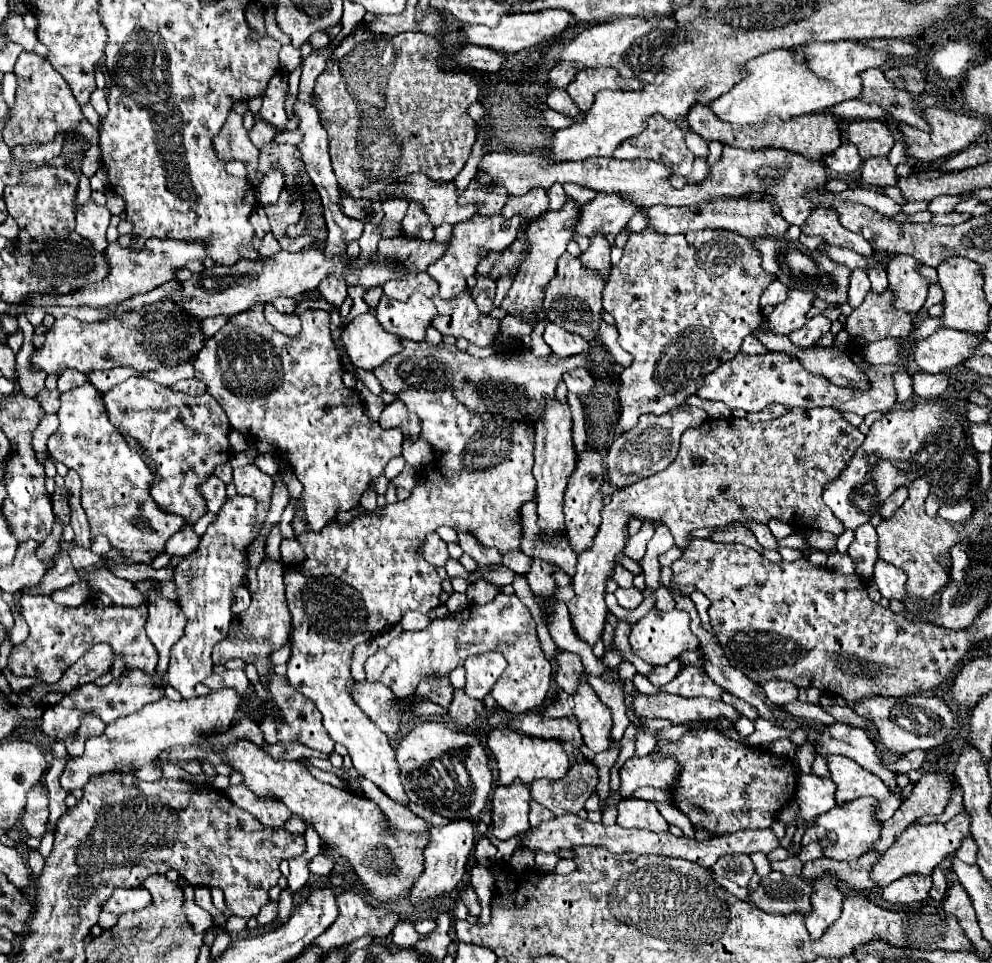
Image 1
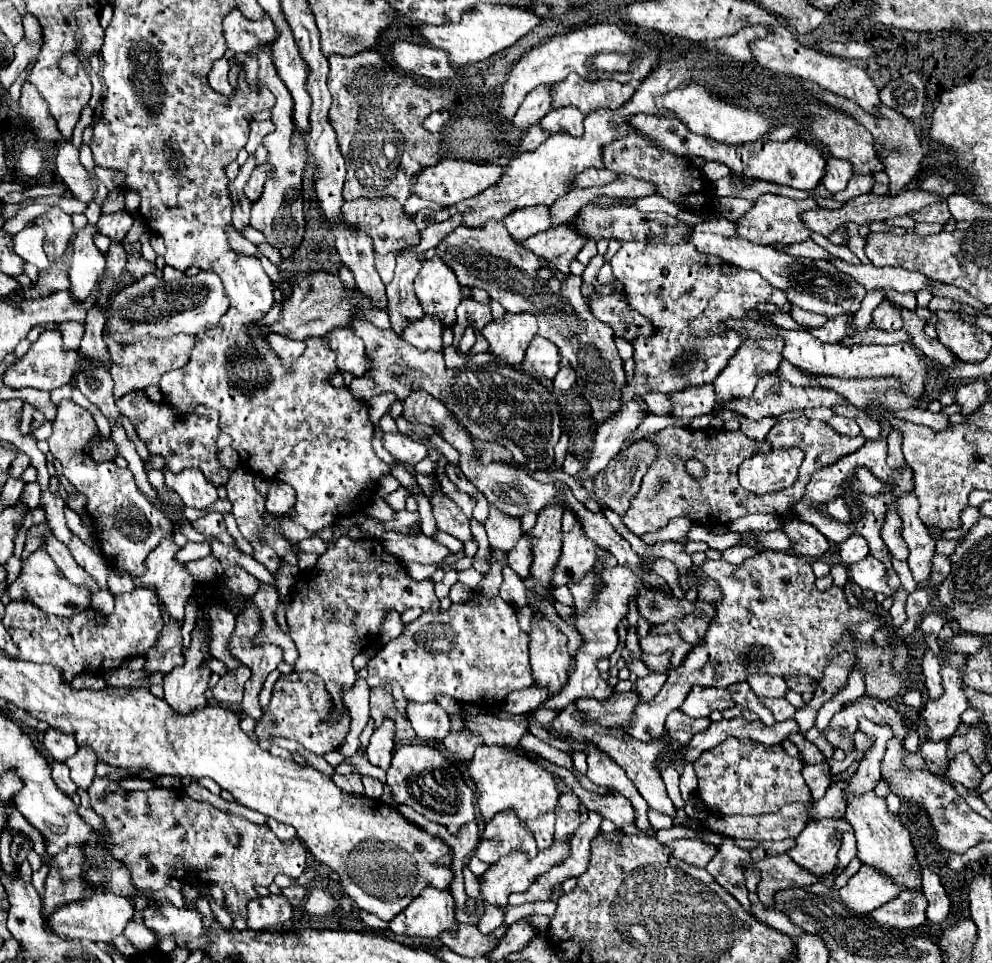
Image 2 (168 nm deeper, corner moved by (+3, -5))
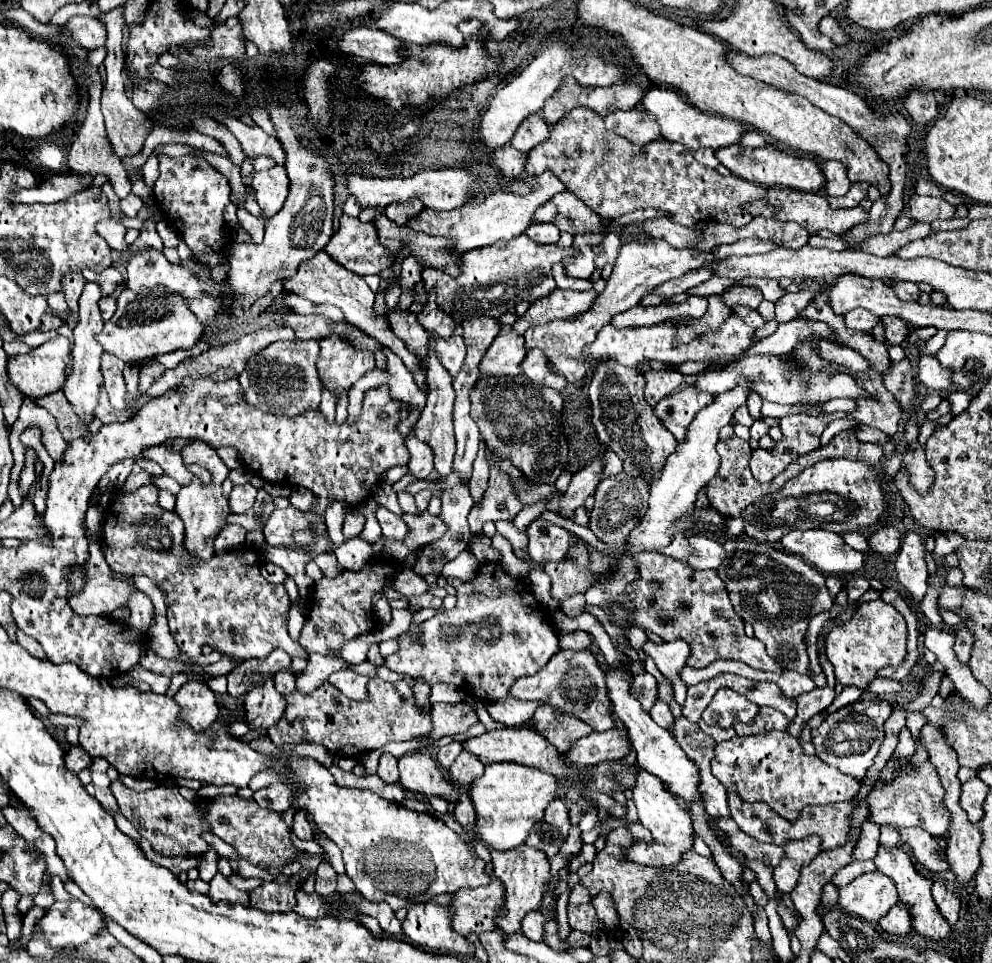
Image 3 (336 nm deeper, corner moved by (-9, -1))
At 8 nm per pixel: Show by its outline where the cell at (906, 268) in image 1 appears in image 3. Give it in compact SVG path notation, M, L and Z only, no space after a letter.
M884 317L882 325L884 325L884 337L888 337L888 345L902 345L904 343L904 339L908 335L908 327L902 319Z

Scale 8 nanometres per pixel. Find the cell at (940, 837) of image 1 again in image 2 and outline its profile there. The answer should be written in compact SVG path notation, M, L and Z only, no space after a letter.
M862 865L856 875L848 879L848 883L838 891L840 899L856 913L870 913L880 905L892 901L898 893L902 893L896 881L888 881L884 873L876 873L872 865Z

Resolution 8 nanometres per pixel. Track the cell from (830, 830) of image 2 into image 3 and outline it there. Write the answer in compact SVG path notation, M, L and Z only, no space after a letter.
M810 835L810 837L800 839L800 841L786 841L786 843L782 845L782 849L784 849L784 857L780 859L780 865L774 867L774 881L776 881L776 885L778 885L778 889L780 889L782 893L790 893L790 891L794 889L796 881L798 881L800 869L802 869L804 865L808 865L808 863L820 853L820 837L812 837L812 835Z

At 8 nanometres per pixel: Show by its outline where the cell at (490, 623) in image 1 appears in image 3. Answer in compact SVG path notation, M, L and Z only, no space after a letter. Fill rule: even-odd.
M486 563L478 569L472 581L462 582L459 579L446 579L456 590L456 607L444 615L436 615L420 625L422 641L414 643L406 633L400 635L400 651L386 659L386 667L410 677L424 677L430 685L434 683L452 683L466 695L476 695L478 699L496 701L508 695L510 685L518 677L538 673L554 653L560 651L558 633L552 627L548 613L540 607L534 593L520 579L510 577L498 563ZM494 629L504 629L500 637L494 637Z

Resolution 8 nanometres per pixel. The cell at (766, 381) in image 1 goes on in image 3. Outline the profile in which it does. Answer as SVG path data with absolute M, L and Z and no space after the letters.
M686 385L682 389L676 389L670 397L664 397L654 407L654 413L660 417L664 427L676 437L676 441L684 443L688 425L692 423L692 419L700 409L712 403L712 399L714 399L712 395Z

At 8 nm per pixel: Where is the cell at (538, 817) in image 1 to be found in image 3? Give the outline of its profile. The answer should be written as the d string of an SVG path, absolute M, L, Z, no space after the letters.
M556 799L544 811L544 819L532 827L532 833L526 841L526 845L540 849L546 857L552 857L564 845L564 841L568 837L568 829L570 829L568 807L562 799Z

